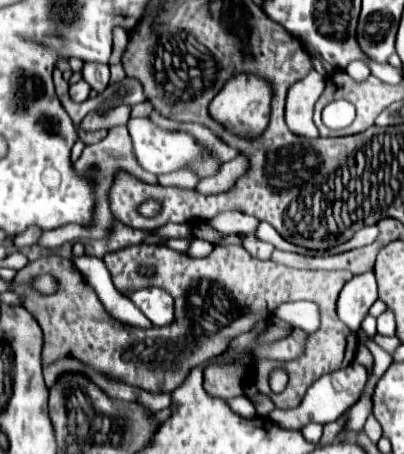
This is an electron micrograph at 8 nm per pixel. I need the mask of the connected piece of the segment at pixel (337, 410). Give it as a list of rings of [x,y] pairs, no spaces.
[[[351,363],[349,367],[345,369],[339,369],[339,371],[333,371],[333,373],[327,373],[323,375],[321,379],[317,379],[309,391],[305,393],[305,399],[301,401],[299,407],[295,409],[275,409],[269,413],[269,417],[283,429],[301,429],[303,425],[307,423],[331,423],[331,421],[337,421],[361,395],[363,387],[365,387],[367,379],[365,379],[365,369],[359,365],[359,363]]]

